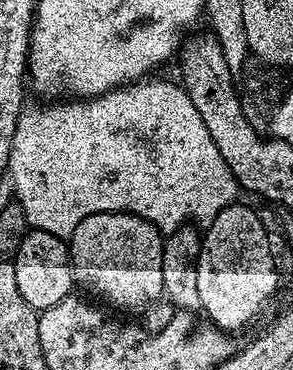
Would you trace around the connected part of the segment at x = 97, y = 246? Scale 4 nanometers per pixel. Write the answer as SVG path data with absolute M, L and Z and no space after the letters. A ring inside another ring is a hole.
M129 211L92 213L92 217L84 217L84 221L76 225L68 246L75 284L103 295L111 308L138 311L163 298L164 235L148 220L131 215Z

